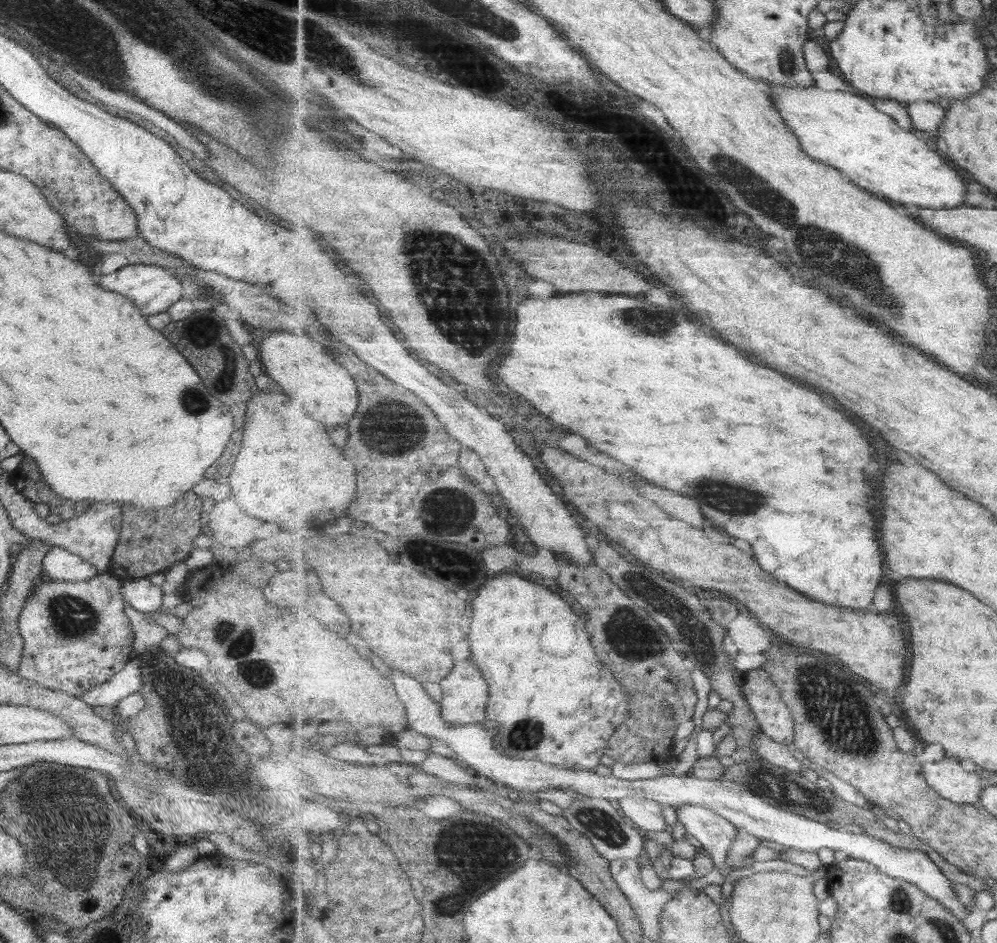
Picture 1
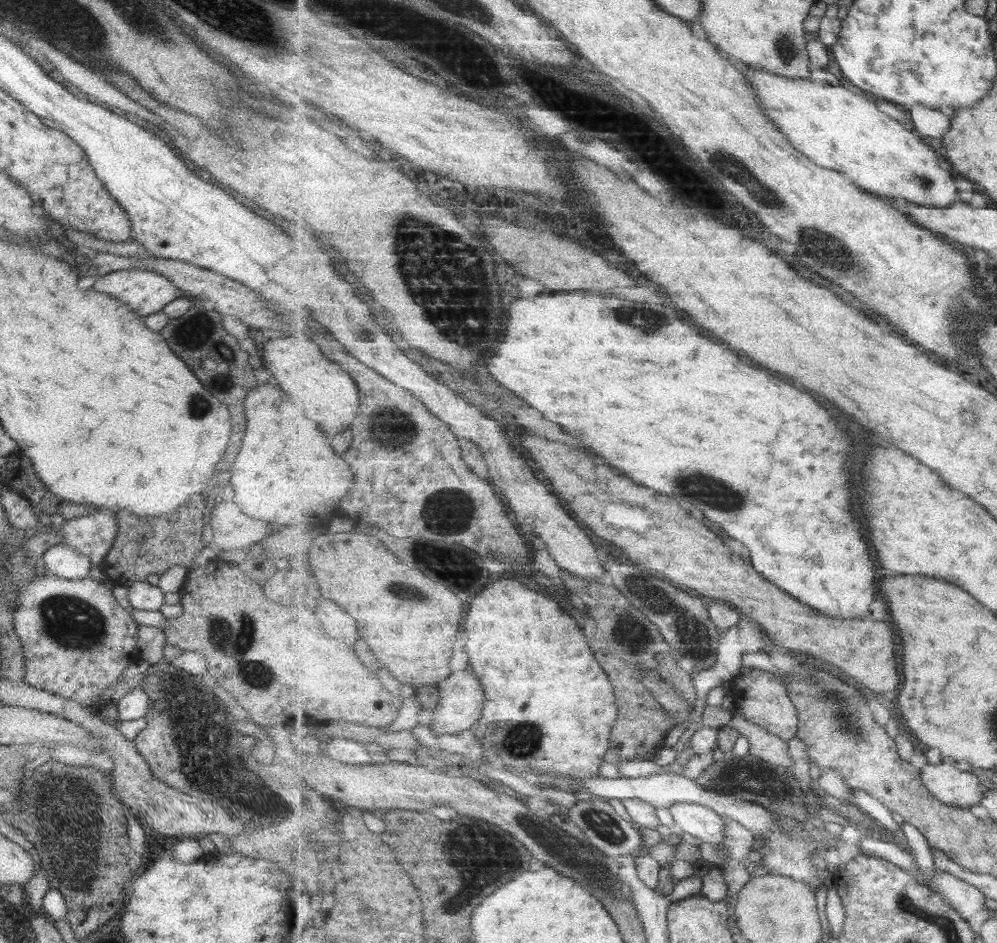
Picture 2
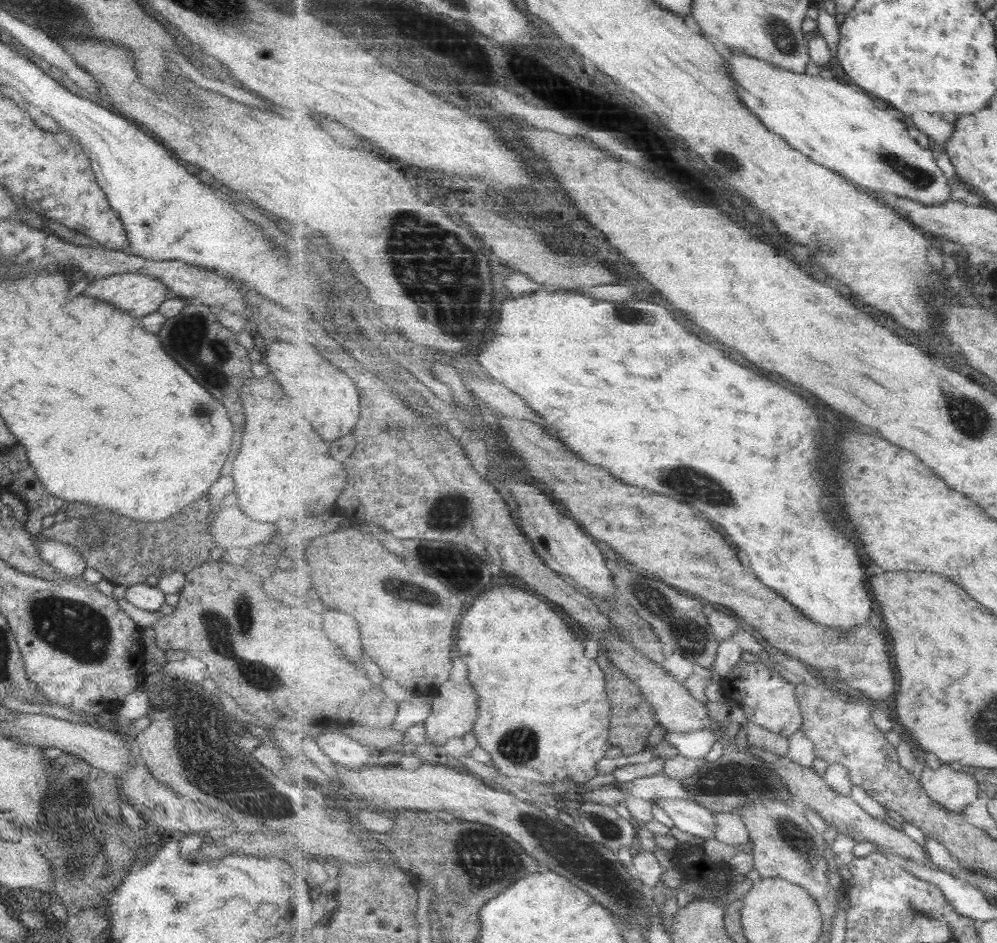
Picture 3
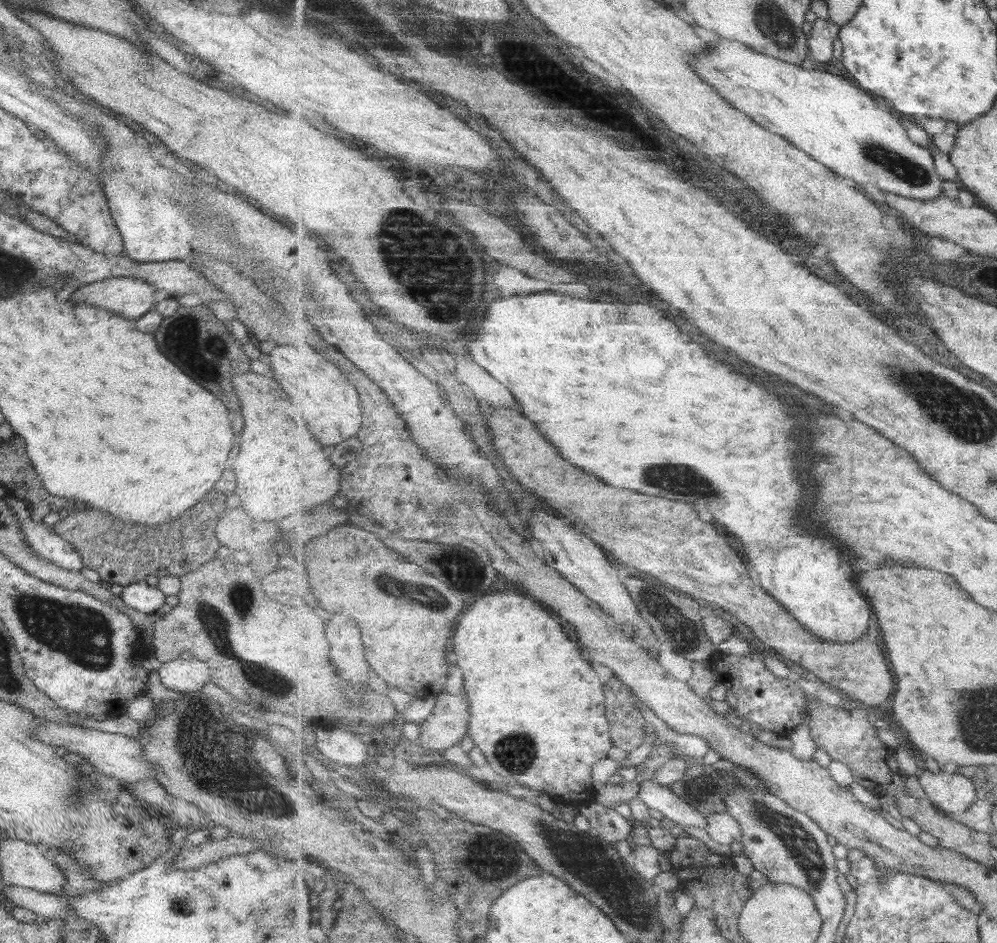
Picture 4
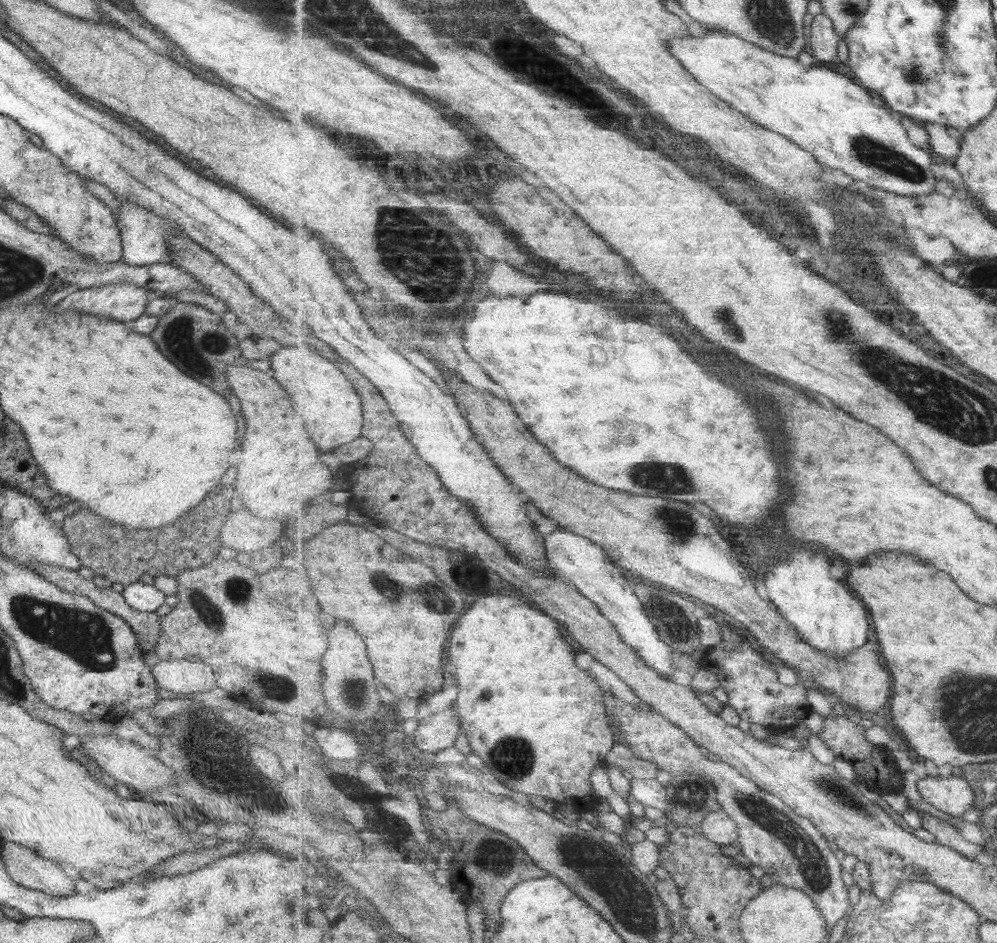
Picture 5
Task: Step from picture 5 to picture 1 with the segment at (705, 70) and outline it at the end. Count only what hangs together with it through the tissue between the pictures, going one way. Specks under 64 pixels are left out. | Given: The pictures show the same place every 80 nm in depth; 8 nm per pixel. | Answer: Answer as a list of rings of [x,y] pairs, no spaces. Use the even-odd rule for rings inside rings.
[[[817,85],[809,88],[772,87],[772,99],[776,109],[780,111],[785,122],[792,127],[800,138],[800,143],[813,158],[831,166],[837,166],[857,186],[865,186],[873,194],[903,202],[905,205],[915,205],[927,208],[960,207],[965,204],[967,184],[963,176],[959,176],[951,166],[943,162],[943,158],[933,152],[925,142],[924,135],[917,131],[907,131],[889,114],[885,114],[870,100],[846,90],[823,90]]]

